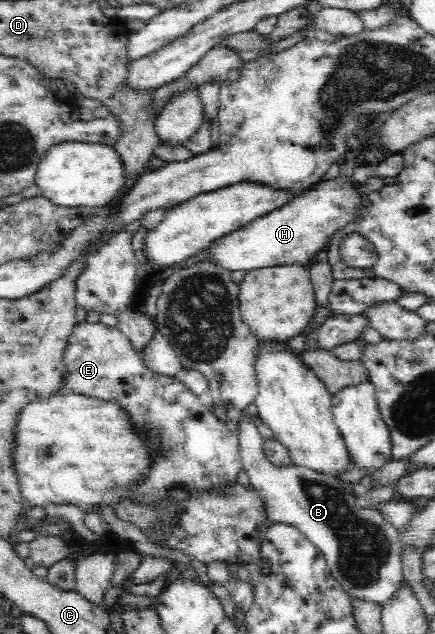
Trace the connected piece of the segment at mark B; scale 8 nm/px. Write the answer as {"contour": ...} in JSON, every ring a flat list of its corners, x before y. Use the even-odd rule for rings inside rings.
{"contour":[[240,418,237,434,240,445,239,456,241,456,243,469,248,475,251,487,257,491,260,502,263,503,264,515,260,523,255,527,258,538,265,538,267,529,272,524,291,524,324,554,331,577,341,585,350,599,354,598,359,602,368,602,372,606,381,607,389,602,399,592,399,588,404,586,401,548,398,530,395,529,395,525,389,519,385,519,385,515,379,509,357,506,354,496,344,488,343,482,339,480,337,475,327,475,327,473,317,472,317,470,307,466,293,464,278,467,267,462,261,452,261,440,263,438,250,418]]}

